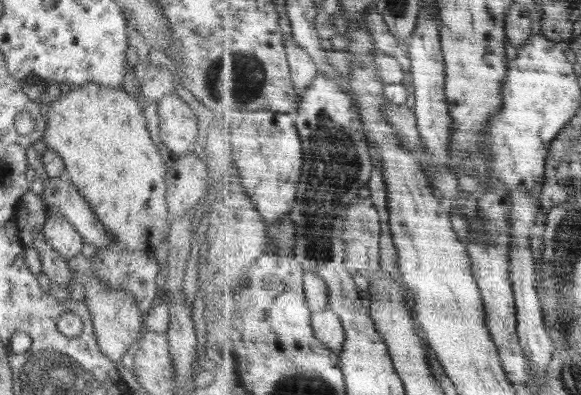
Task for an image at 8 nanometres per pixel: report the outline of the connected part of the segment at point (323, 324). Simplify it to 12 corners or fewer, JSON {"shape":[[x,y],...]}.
{"shape":[[329,308],[314,313],[314,329],[332,351],[342,353],[347,331]]}

